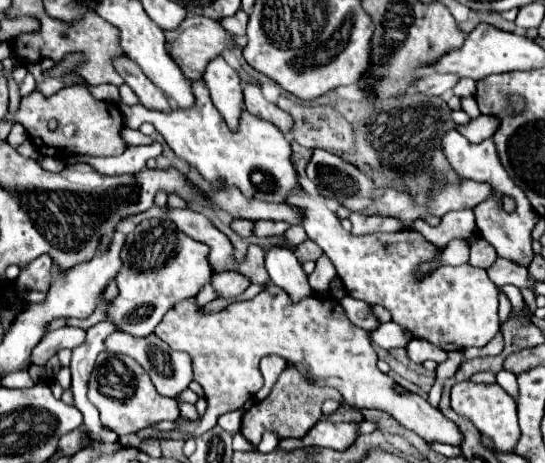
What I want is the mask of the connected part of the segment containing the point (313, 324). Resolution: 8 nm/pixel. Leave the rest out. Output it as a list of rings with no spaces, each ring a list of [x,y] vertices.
[[[269,284],[261,294],[257,294],[253,300],[245,300],[245,302],[233,302],[227,308],[223,308],[221,312],[213,312],[213,314],[203,314],[201,308],[197,306],[197,302],[193,298],[185,298],[179,300],[161,320],[161,324],[157,326],[155,334],[167,342],[173,350],[183,350],[191,356],[193,360],[193,374],[195,374],[195,382],[205,390],[205,398],[207,398],[207,412],[205,416],[199,420],[187,421],[179,417],[175,424],[177,432],[191,432],[195,438],[205,434],[207,430],[211,430],[219,416],[223,416],[225,412],[231,410],[239,410],[243,408],[243,404],[257,394],[257,390],[263,384],[261,372],[259,372],[259,360],[267,354],[277,354],[281,358],[285,358],[287,362],[293,362],[299,372],[313,384],[317,386],[331,386],[335,390],[341,392],[343,400],[353,406],[353,408],[379,408],[385,410],[389,414],[393,414],[405,428],[417,432],[425,442],[441,442],[441,444],[451,444],[451,446],[461,446],[463,442],[463,434],[459,430],[459,426],[451,420],[447,420],[441,410],[435,410],[429,406],[429,402],[425,398],[421,398],[419,394],[407,392],[401,386],[397,386],[387,374],[379,372],[377,368],[377,352],[371,346],[371,338],[367,330],[357,328],[355,324],[349,322],[345,310],[341,308],[341,304],[331,298],[331,296],[307,296],[299,302],[289,300],[289,294],[285,294],[285,290]]]

